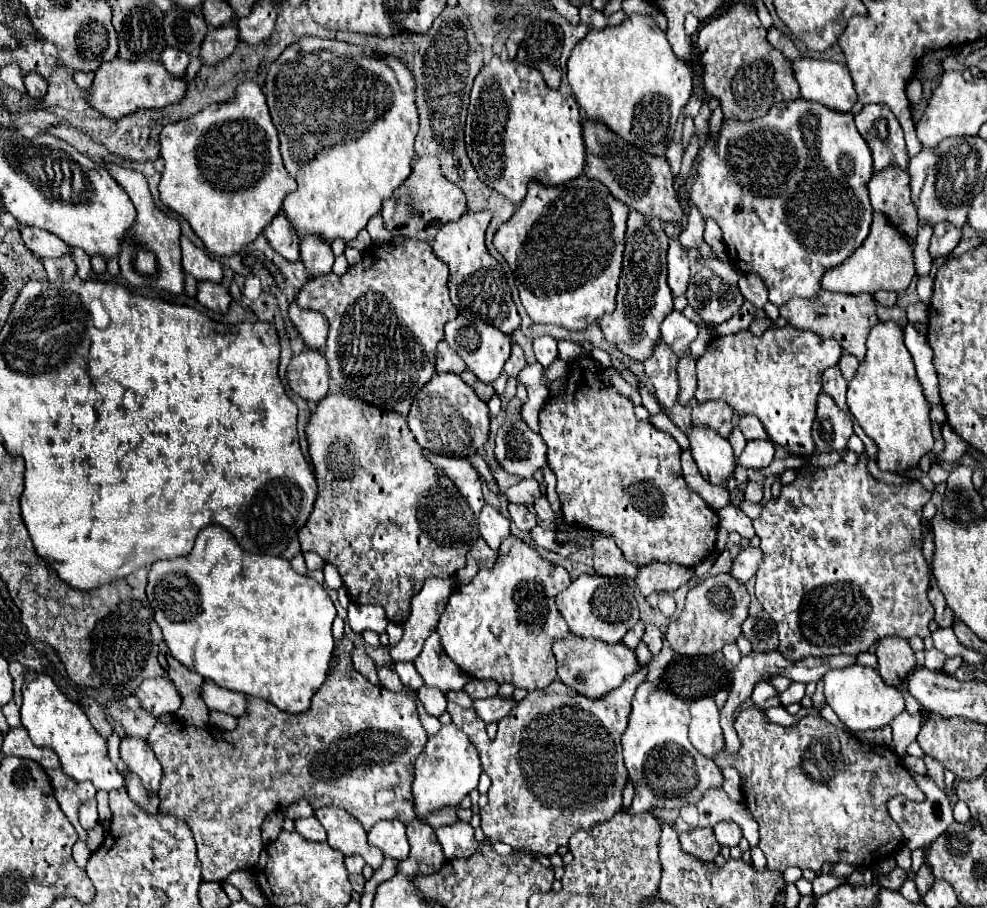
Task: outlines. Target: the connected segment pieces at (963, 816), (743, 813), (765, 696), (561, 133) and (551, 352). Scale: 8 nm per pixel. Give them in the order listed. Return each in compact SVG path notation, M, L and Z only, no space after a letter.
M957 801L953 807L954 819L961 823L965 824L970 821L971 813L965 802Z
M724 790L706 792L704 798L698 804L698 814L700 814L698 824L702 828L712 826L714 824L714 814L716 814L718 820L738 824L742 828L742 834L748 840L750 848L758 846L758 824L754 822L752 814L746 810L746 806L742 802L732 802L724 794Z
M760 682L756 684L750 700L754 702L756 708L770 708L770 706L778 706L778 692L774 690L774 686L770 682Z
M494 56L492 62L484 66L474 80L466 118L466 152L480 180L518 206L526 196L528 182L532 180L544 186L562 186L584 174L586 154L578 102L574 96L562 96L560 90L548 88L540 70L518 64L516 60L502 62L498 56Z
M540 336L534 340L534 354L536 354L536 360L544 366L544 368L550 368L550 364L558 358L558 346L556 346L556 340L550 338L550 336Z

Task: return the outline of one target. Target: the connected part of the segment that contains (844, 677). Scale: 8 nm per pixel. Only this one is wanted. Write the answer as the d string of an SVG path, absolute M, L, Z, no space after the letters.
M852 666L842 670L832 670L824 678L824 694L828 706L838 714L838 718L852 730L852 732L864 732L864 730L878 730L886 724L890 724L902 710L904 700L902 694L896 688L888 688L878 670L868 666Z

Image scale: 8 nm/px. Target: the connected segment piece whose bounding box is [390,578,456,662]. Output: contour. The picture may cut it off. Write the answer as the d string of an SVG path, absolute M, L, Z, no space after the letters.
M428 578L424 582L424 588L412 598L408 620L402 624L402 640L390 648L394 662L412 662L416 656L420 656L420 648L436 628L454 586L454 578Z

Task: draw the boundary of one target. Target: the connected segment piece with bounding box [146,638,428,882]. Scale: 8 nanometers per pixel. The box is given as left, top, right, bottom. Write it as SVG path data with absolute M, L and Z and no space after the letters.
M348 638L334 650L338 654L338 664L312 698L312 706L306 714L286 714L266 700L248 696L248 714L238 720L238 726L232 732L212 726L200 728L186 722L164 724L158 720L148 734L146 742L164 770L158 792L158 812L176 816L190 826L198 846L204 882L224 882L232 872L254 868L264 848L260 836L264 818L302 798L308 800L314 810L322 806L344 808L366 832L380 820L400 820L402 824L408 824L414 818L410 790L414 780L414 760L428 740L416 700L406 692L390 692L382 686L374 686L358 674L350 660L352 642Z

